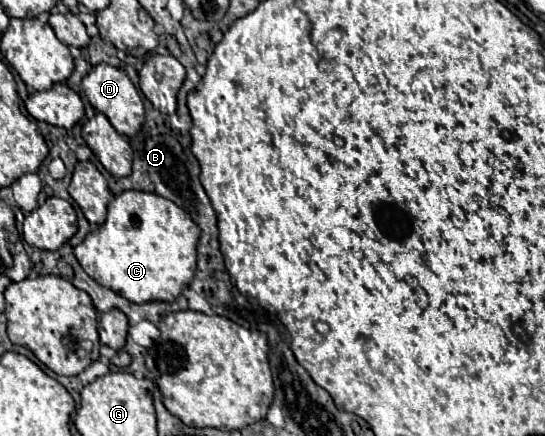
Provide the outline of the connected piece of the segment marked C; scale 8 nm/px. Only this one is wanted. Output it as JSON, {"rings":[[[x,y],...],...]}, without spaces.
{"rings":[[[126,190],[114,196],[114,200],[108,204],[106,222],[100,226],[98,232],[90,232],[84,242],[74,248],[74,254],[90,278],[94,278],[100,286],[106,286],[112,292],[124,296],[126,300],[132,300],[136,304],[152,300],[174,302],[182,294],[182,290],[192,282],[192,276],[196,272],[198,238],[198,224],[172,200],[142,190]]]}

